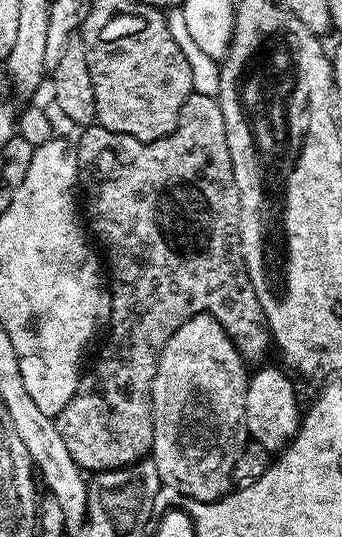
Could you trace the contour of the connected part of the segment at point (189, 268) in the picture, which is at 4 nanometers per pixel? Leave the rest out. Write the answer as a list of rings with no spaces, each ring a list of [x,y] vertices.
[[[192,91],[189,96],[185,99],[185,103],[181,107],[181,115],[177,119],[177,127],[170,133],[169,135],[165,135],[161,139],[157,139],[156,141],[138,141],[137,139],[133,139],[129,135],[121,135],[120,133],[114,133],[113,131],[109,131],[105,126],[100,125],[98,123],[91,124],[86,126],[82,130],[83,133],[79,137],[79,145],[77,141],[77,152],[79,154],[79,180],[81,182],[81,193],[87,196],[87,205],[85,201],[85,217],[89,222],[90,232],[93,234],[94,240],[98,242],[101,246],[102,256],[105,258],[105,269],[109,274],[109,296],[111,299],[111,315],[109,318],[109,328],[106,330],[107,333],[107,342],[103,345],[103,350],[99,353],[99,358],[95,361],[95,366],[92,367],[91,370],[84,372],[79,379],[79,386],[77,387],[77,391],[73,395],[73,399],[69,399],[69,403],[65,403],[65,407],[60,411],[58,417],[54,418],[55,426],[57,427],[57,431],[61,435],[61,439],[65,439],[65,447],[69,447],[69,455],[73,455],[73,459],[79,465],[80,469],[84,471],[102,471],[105,469],[124,469],[126,465],[134,465],[136,461],[142,461],[144,458],[150,454],[151,444],[153,443],[153,431],[155,430],[155,415],[151,411],[151,384],[153,383],[153,379],[155,378],[155,372],[157,371],[157,363],[159,362],[159,356],[161,355],[161,351],[165,347],[165,343],[169,343],[169,339],[173,335],[173,331],[177,331],[177,327],[181,327],[181,323],[185,323],[191,317],[196,317],[199,313],[208,313],[213,319],[217,319],[217,323],[221,323],[221,327],[226,331],[229,335],[229,339],[232,343],[237,347],[237,351],[243,357],[244,362],[252,363],[251,361],[259,361],[255,363],[263,363],[263,361],[267,357],[267,352],[272,352],[273,342],[271,339],[271,331],[267,328],[267,320],[265,319],[265,315],[263,314],[263,308],[261,307],[261,303],[257,299],[257,291],[253,287],[253,283],[249,279],[249,275],[247,274],[247,268],[245,267],[245,263],[243,262],[243,248],[241,247],[241,243],[239,242],[239,203],[241,200],[241,189],[237,184],[235,186],[235,168],[237,168],[236,162],[233,162],[229,159],[229,143],[225,139],[225,115],[221,115],[221,107],[219,106],[218,100],[214,97],[210,97],[209,95],[201,95],[200,93],[196,93]]]

